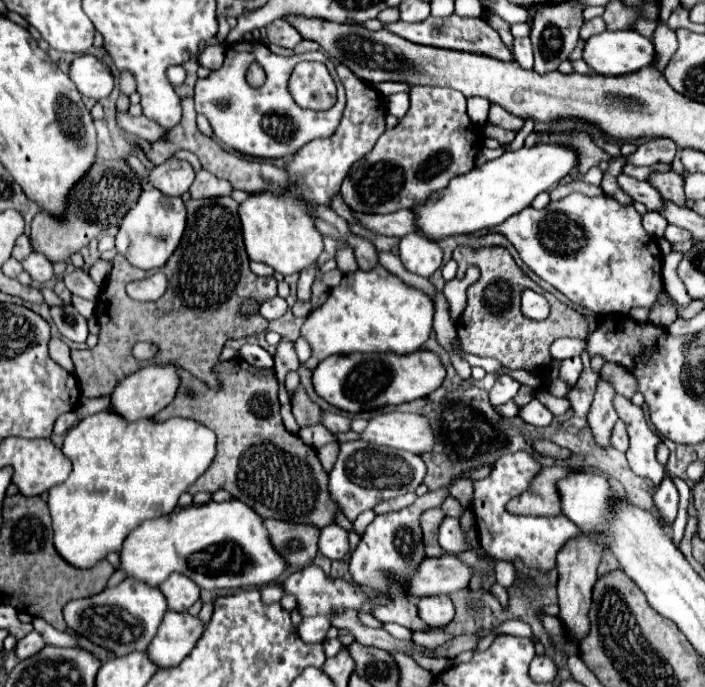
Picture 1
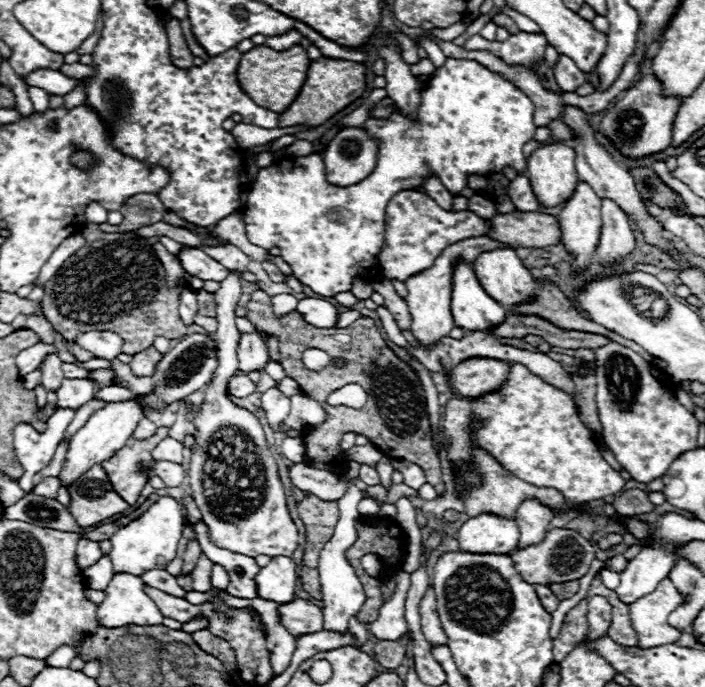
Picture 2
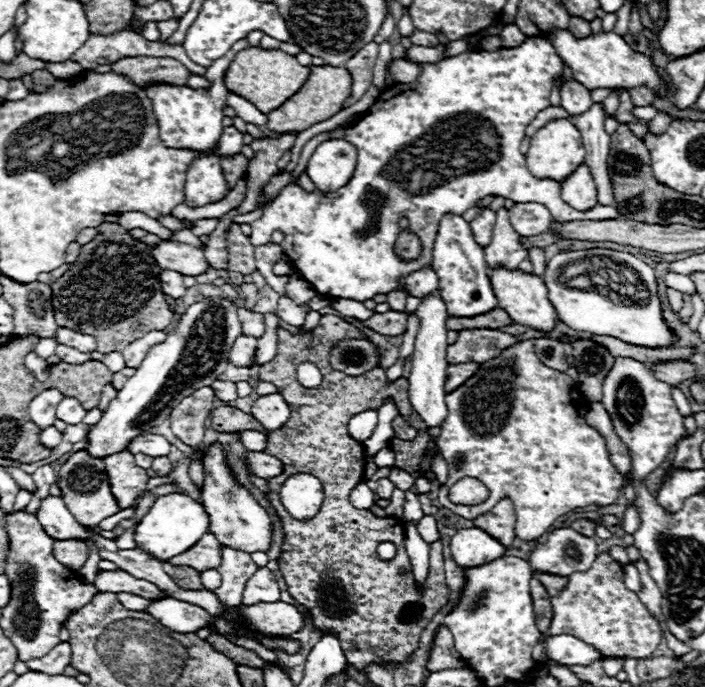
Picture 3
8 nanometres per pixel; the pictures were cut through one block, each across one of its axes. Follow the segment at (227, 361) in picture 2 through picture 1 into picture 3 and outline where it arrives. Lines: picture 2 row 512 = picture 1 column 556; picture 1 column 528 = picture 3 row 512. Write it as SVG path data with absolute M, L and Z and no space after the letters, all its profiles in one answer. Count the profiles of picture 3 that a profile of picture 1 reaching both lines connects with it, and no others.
M214 442L204 456L204 486L202 504L210 516L210 532L220 540L220 544L242 550L242 552L268 552L272 546L272 520L266 508L262 508L254 496L240 486L230 468L226 466L224 446Z

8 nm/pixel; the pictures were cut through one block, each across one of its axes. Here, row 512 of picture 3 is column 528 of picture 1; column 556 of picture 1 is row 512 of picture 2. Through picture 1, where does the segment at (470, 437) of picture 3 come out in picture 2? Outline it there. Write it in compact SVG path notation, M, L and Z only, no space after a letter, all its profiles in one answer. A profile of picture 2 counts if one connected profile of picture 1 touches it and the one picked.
M526 500L518 508L518 524L520 524L520 540L518 540L518 550L540 544L548 532L548 524L554 518L554 512L546 506L542 506L536 500Z

